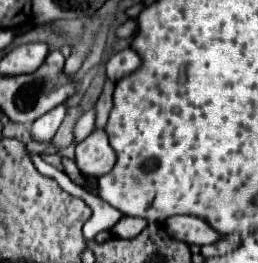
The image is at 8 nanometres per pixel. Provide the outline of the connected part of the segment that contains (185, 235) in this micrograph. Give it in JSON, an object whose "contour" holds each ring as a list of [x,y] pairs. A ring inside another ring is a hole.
{"contour":[[[172,215],[166,221],[168,227],[168,235],[172,235],[174,239],[180,239],[188,245],[196,243],[196,245],[206,245],[206,243],[216,243],[222,235],[218,231],[214,231],[208,221],[194,217],[194,215]]]}

